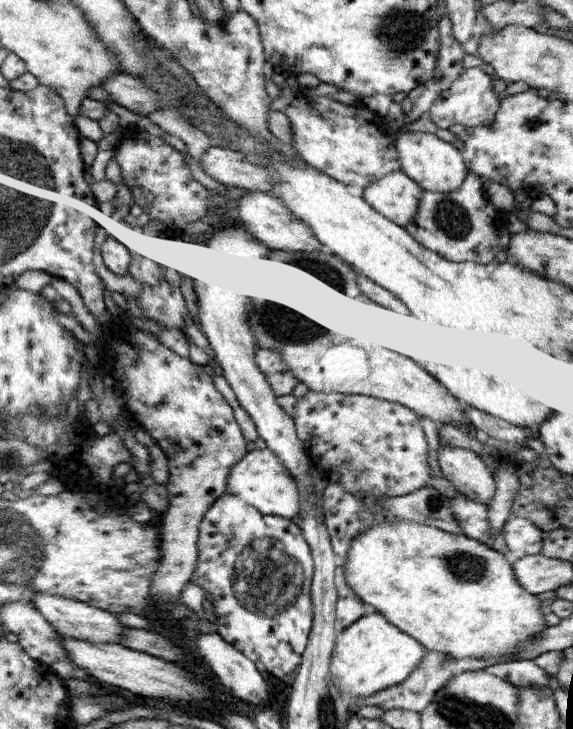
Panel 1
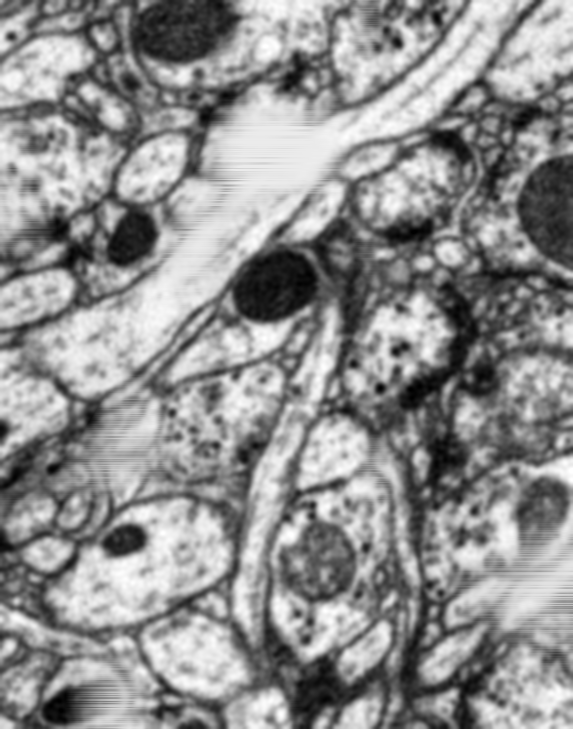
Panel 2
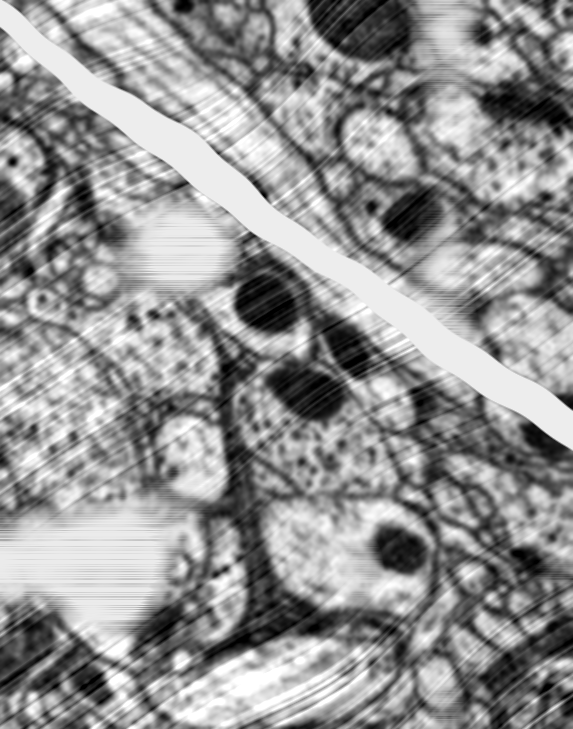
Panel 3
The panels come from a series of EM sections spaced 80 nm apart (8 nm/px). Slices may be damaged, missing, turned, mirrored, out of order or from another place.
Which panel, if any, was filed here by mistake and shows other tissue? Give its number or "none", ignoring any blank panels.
none

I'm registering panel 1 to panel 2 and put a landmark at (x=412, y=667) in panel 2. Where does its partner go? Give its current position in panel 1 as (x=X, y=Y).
(x=156, y=667)

